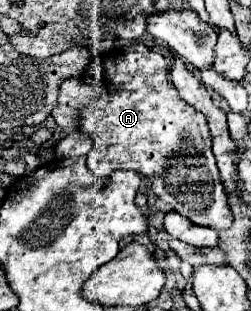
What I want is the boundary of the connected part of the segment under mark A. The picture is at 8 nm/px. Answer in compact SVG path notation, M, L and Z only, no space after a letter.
M143 43L95 57L83 71L83 81L97 89L97 97L77 113L77 129L93 139L89 169L107 177L117 169L131 169L151 181L151 191L191 223L217 231L229 229L233 215L219 179L207 119L185 103L169 79L167 59Z

